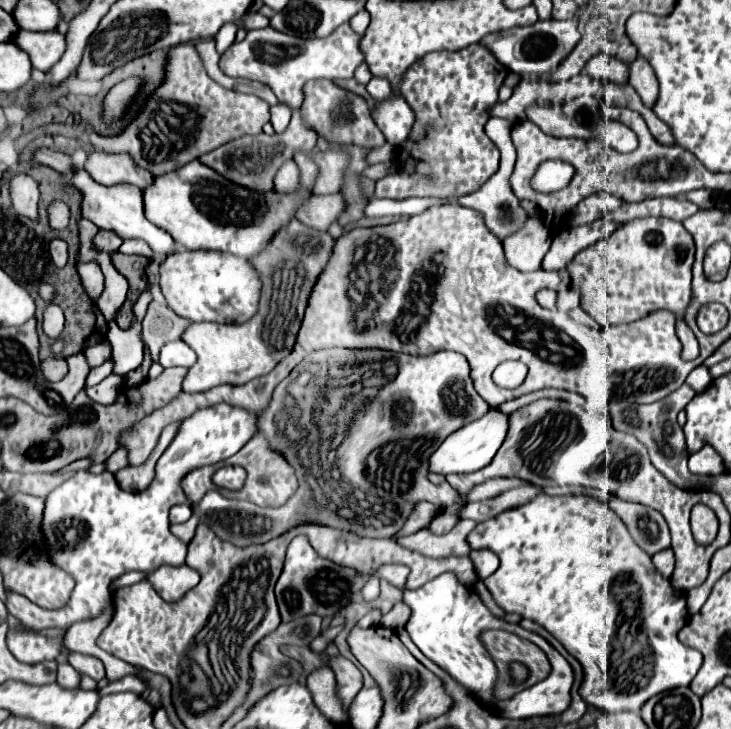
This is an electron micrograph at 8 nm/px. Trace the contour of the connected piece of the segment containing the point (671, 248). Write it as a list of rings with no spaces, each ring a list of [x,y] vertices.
[[[652,216],[624,222],[608,238],[580,250],[566,270],[582,292],[582,308],[600,326],[634,322],[658,308],[674,312],[676,332],[683,346],[681,357],[690,361],[700,354],[695,335],[684,324],[684,308],[692,300],[692,262],[694,240],[682,222]]]

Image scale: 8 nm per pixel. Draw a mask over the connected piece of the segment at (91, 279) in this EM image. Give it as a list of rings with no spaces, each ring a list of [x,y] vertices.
[[[86,262],[86,264],[78,264],[78,272],[80,272],[80,278],[82,278],[82,284],[88,292],[88,296],[92,300],[96,300],[102,290],[104,290],[104,278],[102,278],[102,272],[100,272],[100,266],[96,262]]]

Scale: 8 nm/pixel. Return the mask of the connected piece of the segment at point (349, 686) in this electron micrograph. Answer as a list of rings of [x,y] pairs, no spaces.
[[[342,656],[330,660],[330,666],[332,666],[336,680],[338,680],[338,694],[342,698],[342,704],[344,704],[344,708],[348,708],[352,698],[362,688],[362,674],[350,660],[346,660]]]

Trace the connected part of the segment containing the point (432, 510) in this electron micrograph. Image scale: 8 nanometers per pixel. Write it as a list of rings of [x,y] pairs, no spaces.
[[[420,502],[420,504],[416,504],[412,516],[408,518],[408,522],[406,522],[404,528],[400,530],[400,534],[396,534],[396,538],[398,538],[398,536],[412,534],[412,532],[418,532],[418,530],[422,530],[422,528],[428,528],[428,524],[434,520],[434,516],[436,516],[438,512],[440,512],[440,506],[434,506],[434,504],[430,504],[430,502]]]

